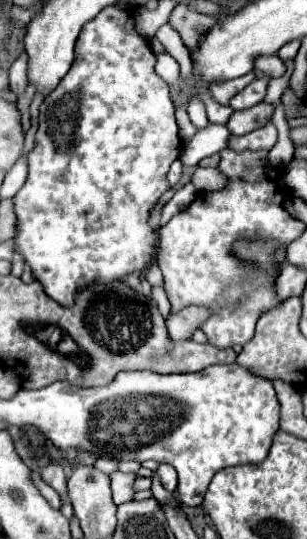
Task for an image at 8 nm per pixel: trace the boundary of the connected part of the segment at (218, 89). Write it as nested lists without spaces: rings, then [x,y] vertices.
[[[251,71],[251,73],[247,73],[247,75],[243,75],[243,77],[237,77],[237,79],[213,81],[213,83],[209,85],[209,89],[211,89],[213,97],[215,97],[221,105],[227,105],[229,99],[231,99],[233,95],[237,95],[239,91],[243,91],[253,79],[255,79],[255,73]]]

